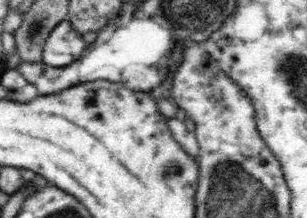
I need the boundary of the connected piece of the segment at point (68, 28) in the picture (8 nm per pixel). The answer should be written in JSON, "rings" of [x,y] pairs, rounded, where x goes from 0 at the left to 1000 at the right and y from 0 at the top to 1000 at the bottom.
{"rings":[[[205,83],[147,183],[137,280],[153,303],[212,307],[257,271],[277,225],[274,165],[218,83]]]}

